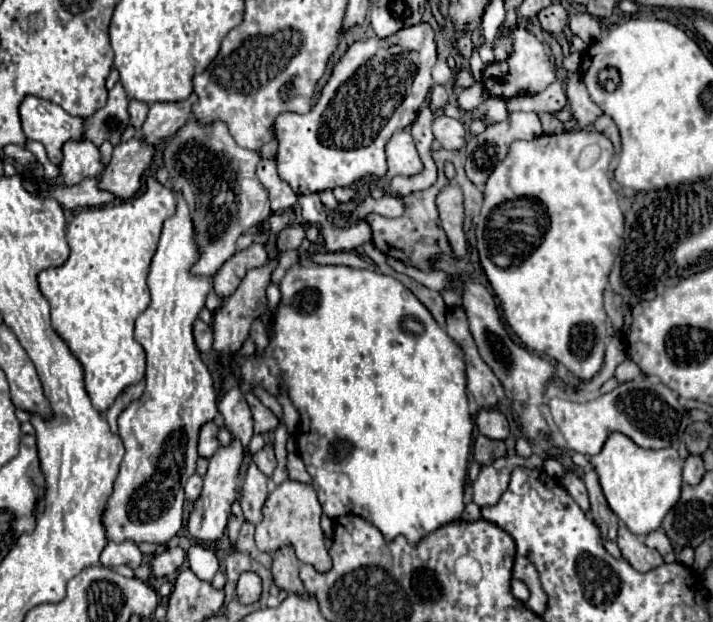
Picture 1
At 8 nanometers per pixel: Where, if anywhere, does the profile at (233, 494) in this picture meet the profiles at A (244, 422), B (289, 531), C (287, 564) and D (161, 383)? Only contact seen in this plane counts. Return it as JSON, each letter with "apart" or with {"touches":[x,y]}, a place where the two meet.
{"A":{"touches":[240,441]},"B":"apart","C":"apart","D":{"touches":[184,522]}}

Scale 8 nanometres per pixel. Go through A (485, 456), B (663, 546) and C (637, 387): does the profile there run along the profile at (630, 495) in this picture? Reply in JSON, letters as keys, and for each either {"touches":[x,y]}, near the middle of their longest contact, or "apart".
{"A":"apart","B":{"touches":[652,531]},"C":{"touches":[632,441]}}

